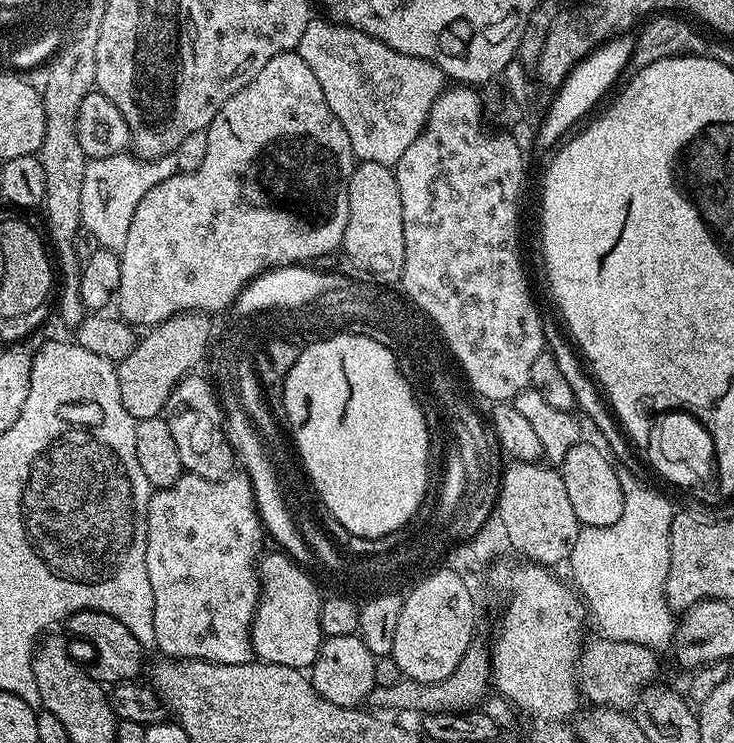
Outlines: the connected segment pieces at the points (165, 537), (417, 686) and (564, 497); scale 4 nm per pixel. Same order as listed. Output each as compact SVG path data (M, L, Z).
M185 474L174 482L174 486L153 491L148 507L148 525L146 526L146 574L150 574L150 590L154 590L154 638L156 648L164 651L165 657L174 660L205 660L215 664L253 663L252 619L256 613L256 603L260 600L260 569L258 561L265 551L266 529L261 523L260 512L256 504L255 490L247 474L233 474L225 480L207 480L191 474Z
M480 638L473 639L471 646L462 654L462 662L442 682L430 682L423 684L417 680L403 678L396 686L373 688L371 694L366 697L366 704L369 709L389 708L392 712L471 712L483 705L490 692L490 681L492 679L492 662L489 649Z
M525 460L509 463L500 477L498 501L499 527L508 535L509 545L521 552L525 561L556 566L569 559L582 530L570 506L566 484L555 467L544 462L531 464Z

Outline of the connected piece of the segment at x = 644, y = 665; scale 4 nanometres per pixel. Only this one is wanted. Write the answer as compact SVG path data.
M605 638L597 639L589 639L580 654L578 687L581 697L592 706L635 709L641 692L655 681L652 679L660 672L658 658L660 656L645 645Z

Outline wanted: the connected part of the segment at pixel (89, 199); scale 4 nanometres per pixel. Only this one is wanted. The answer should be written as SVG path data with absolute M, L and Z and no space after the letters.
M121 154L89 160L86 178L82 182L81 225L94 230L94 238L98 238L100 247L113 250L123 248L126 234L130 234L134 210L138 210L138 204L144 195L158 182L166 182L166 178L176 175L177 171L175 155L163 156L157 160L142 160L132 154Z

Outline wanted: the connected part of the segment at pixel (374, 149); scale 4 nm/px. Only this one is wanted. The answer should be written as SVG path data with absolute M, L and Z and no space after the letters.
M323 19L308 21L295 51L314 70L314 78L318 78L322 94L326 94L326 106L334 110L334 118L350 134L353 157L360 162L395 166L424 129L430 106L444 91L444 72L429 60L390 50L378 38L349 24Z

